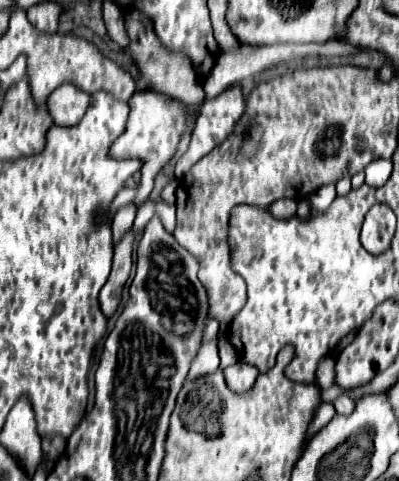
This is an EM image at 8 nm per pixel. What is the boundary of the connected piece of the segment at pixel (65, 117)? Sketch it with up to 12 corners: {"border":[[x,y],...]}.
{"border":[[73,84],[49,96],[57,126],[77,126],[91,96]]}

